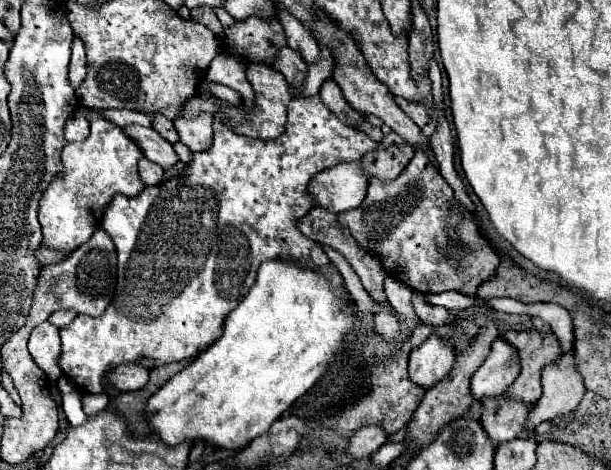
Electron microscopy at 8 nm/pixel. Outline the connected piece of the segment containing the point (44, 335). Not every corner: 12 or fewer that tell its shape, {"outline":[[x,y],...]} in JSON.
{"outline":[[50,322],[37,326],[28,350],[50,380],[62,376],[60,336]]}

